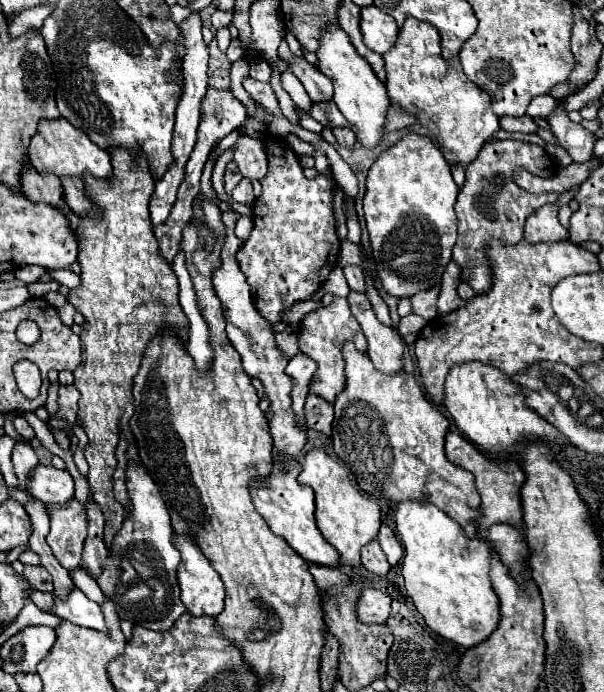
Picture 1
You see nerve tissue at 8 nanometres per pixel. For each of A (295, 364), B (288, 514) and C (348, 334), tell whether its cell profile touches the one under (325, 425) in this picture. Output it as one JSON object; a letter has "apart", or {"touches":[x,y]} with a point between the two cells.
{"A":{"touches":[304,412]},"B":"apart","C":{"touches":[321,397]}}

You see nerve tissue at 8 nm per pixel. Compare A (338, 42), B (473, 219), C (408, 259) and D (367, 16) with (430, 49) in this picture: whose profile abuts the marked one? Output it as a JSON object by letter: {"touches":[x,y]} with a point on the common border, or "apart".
{"A":{"touches":[386,92]},"B":{"touches":[478,152]},"C":{"touches":[442,153]},"D":{"touches":[393,43]}}

